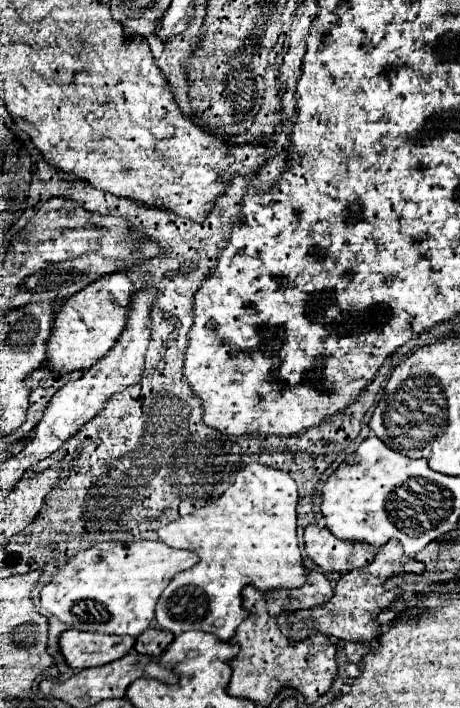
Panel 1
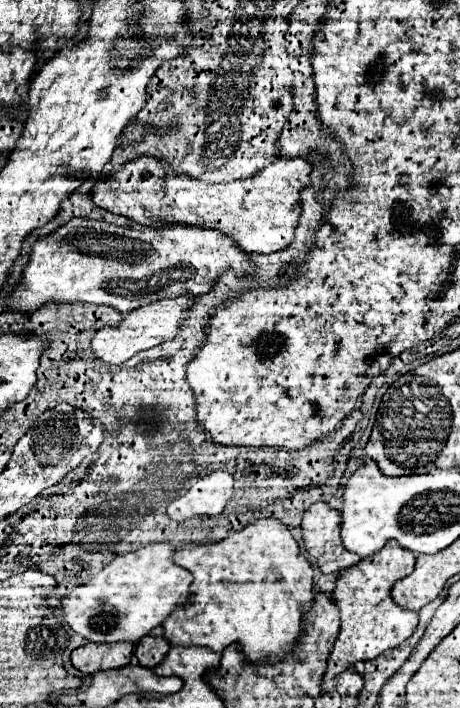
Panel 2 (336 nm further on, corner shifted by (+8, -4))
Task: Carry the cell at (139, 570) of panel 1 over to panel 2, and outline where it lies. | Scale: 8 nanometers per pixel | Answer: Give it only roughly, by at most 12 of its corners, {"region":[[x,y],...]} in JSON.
{"region":[[174,546],[114,558],[60,598],[88,642],[140,642],[188,600]]}

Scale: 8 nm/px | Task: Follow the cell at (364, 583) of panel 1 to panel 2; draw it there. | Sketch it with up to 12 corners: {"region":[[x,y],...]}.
{"region":[[388,540],[340,572],[340,634],[322,682],[414,634],[390,598],[416,556]]}

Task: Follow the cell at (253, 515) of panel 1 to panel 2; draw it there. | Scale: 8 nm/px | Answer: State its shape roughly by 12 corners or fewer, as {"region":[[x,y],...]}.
{"region":[[260,518],[172,560],[190,602],[176,646],[250,662],[292,652],[312,566],[286,524]]}

